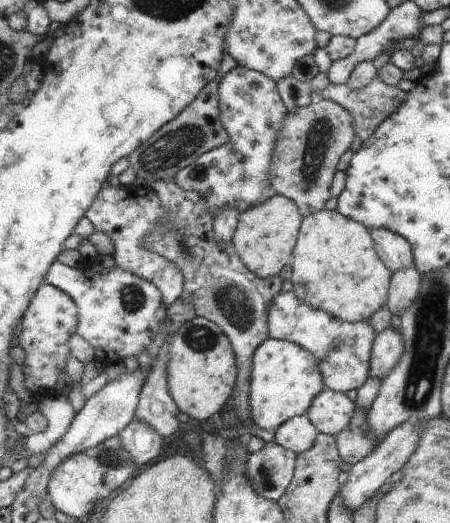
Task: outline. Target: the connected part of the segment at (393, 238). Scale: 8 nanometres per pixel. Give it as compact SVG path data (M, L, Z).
M372 228L370 234L373 236L378 256L381 256L381 260L392 273L402 268L416 267L413 249L405 237L386 228Z

